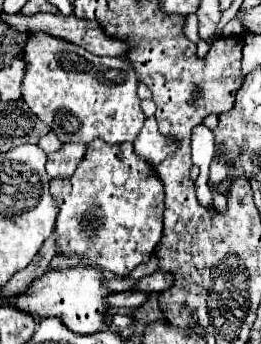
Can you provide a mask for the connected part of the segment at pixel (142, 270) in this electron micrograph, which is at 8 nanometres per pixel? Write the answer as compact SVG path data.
M153 255L147 263L139 265L139 267L129 275L129 279L141 279L141 277L145 277L145 275L151 275L151 273L155 273L155 271L157 271L157 265L159 265L159 261L157 261L157 259L155 259L155 255Z

